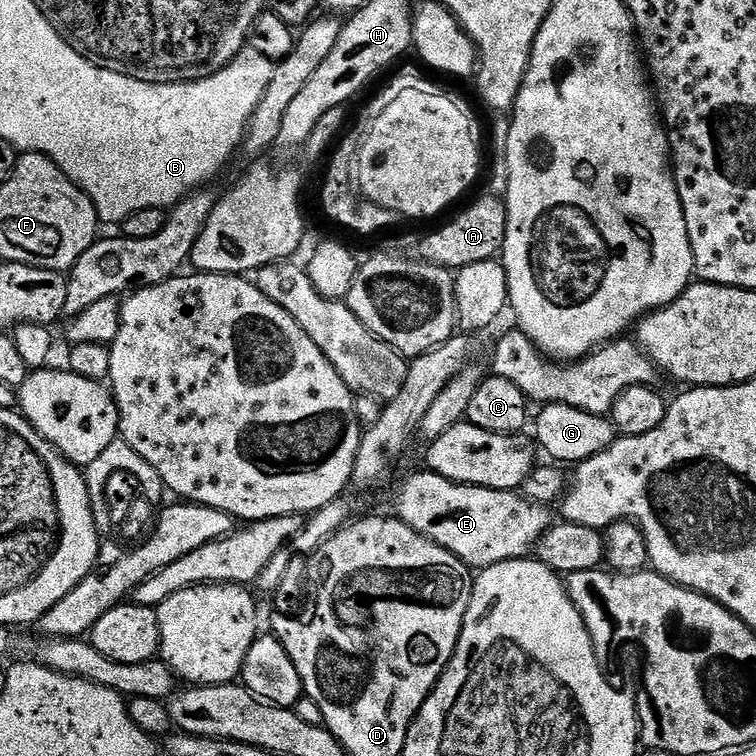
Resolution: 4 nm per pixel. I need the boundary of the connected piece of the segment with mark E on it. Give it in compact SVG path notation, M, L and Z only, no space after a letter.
M421 470L400 488L395 515L418 534L454 554L472 570L498 562L525 559L554 523L549 509L530 502L519 491L503 492L455 484L438 474Z

